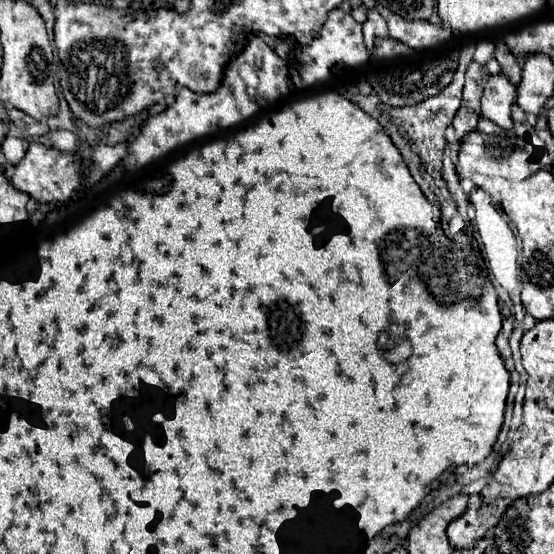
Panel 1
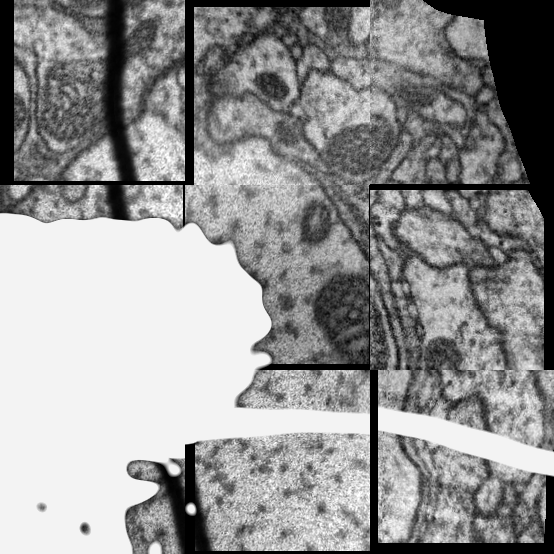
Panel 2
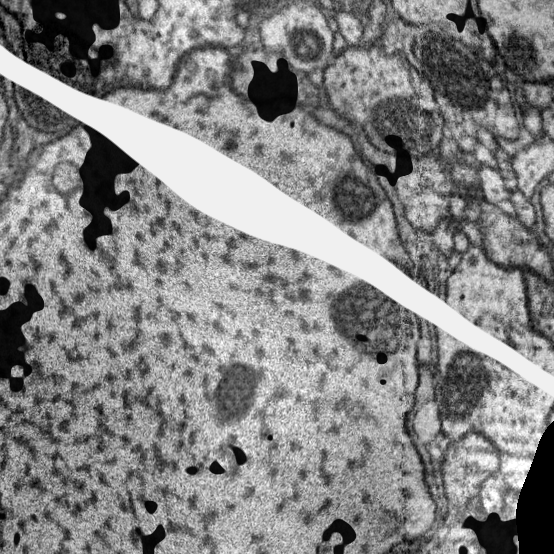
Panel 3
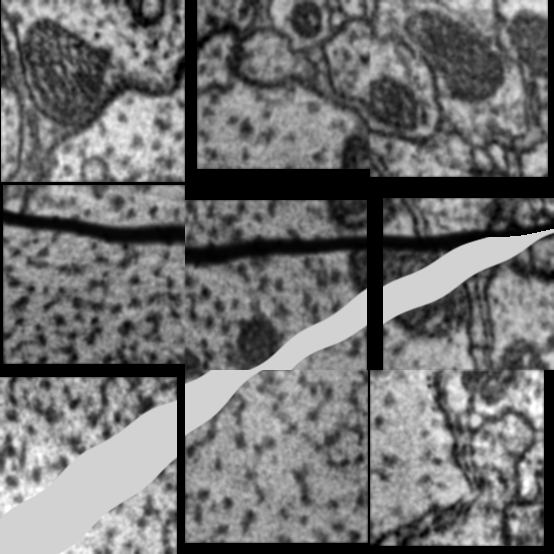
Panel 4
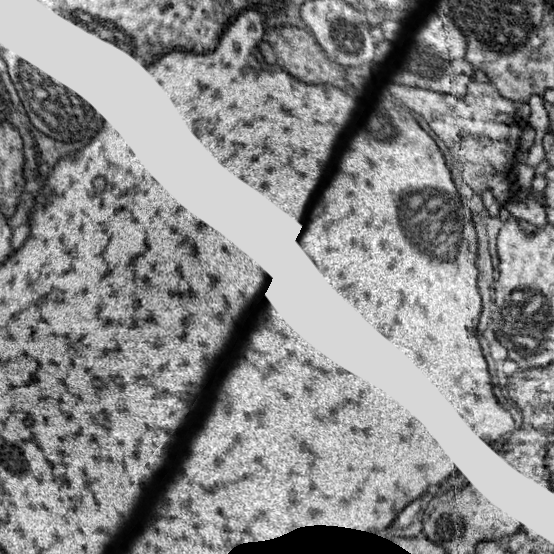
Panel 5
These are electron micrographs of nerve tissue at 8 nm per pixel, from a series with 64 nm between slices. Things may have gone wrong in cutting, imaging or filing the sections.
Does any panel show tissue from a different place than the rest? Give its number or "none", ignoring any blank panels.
none

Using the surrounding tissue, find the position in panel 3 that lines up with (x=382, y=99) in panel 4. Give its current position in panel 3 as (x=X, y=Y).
(x=389, y=120)

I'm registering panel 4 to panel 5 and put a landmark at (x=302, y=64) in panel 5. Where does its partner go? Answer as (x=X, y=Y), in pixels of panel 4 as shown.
(x=263, y=66)

